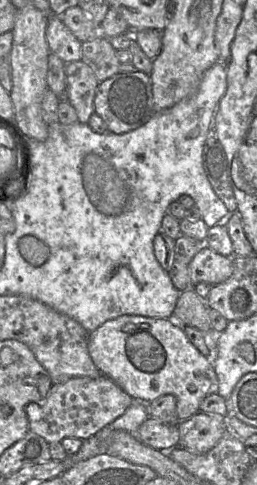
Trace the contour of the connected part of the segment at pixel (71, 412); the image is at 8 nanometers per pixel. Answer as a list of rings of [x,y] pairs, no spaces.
[[[104,375],[97,378],[74,377],[64,383],[53,384],[44,400],[26,406],[29,430],[49,444],[69,437],[86,440],[123,415],[134,401]]]

